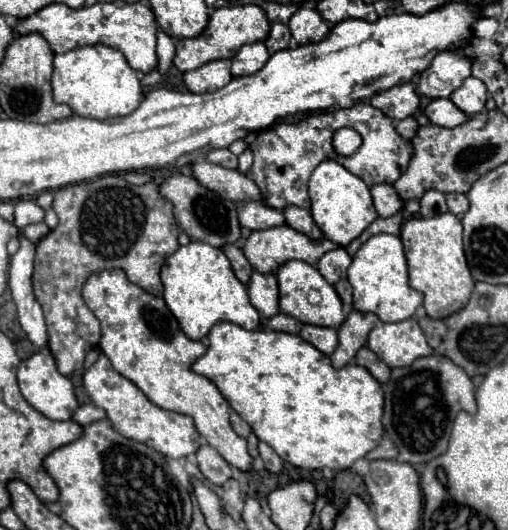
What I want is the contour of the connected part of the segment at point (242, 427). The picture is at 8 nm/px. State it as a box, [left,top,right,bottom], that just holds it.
[231,410,251,438]

